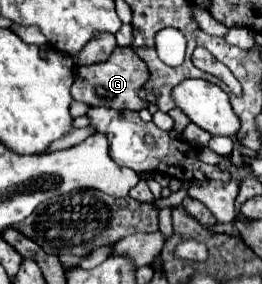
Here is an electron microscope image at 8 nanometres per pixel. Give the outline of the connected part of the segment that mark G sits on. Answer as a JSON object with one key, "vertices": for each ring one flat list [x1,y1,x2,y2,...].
{"vertices":[[116,48,112,56,106,62,94,64,94,66,78,66,74,70,74,84,72,84,72,96,78,102,84,102,88,106,104,106,114,110,136,110,148,108,148,102,142,100,140,92,146,86,146,80,150,78,150,72,146,64,136,56,132,48]]}

